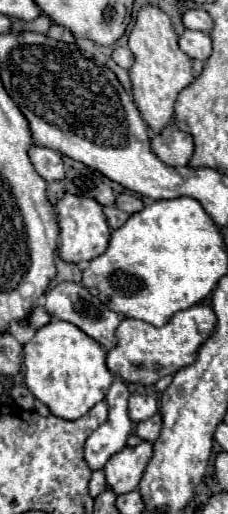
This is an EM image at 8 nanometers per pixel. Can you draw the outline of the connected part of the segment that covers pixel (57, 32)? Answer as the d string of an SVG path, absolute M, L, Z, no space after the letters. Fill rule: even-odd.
M51 25L49 31L47 31L47 37L57 39L57 41L65 41L65 43L73 43L75 41L71 31L67 31L65 27L59 27L59 25Z

